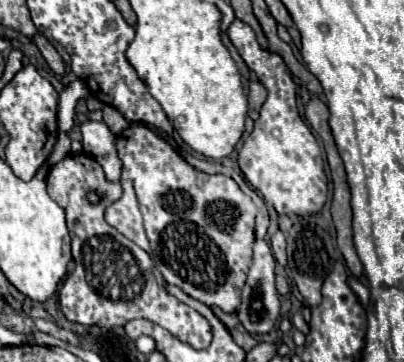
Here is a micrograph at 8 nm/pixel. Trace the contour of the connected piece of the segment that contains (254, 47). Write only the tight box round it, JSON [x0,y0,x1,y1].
[228,20,328,216]

